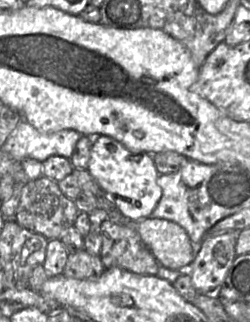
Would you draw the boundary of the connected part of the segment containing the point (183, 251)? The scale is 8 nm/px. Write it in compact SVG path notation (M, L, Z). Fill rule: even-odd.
M146 218L141 221L127 221L126 225L136 228L159 265L187 270L193 263L196 246L177 223L166 219Z

